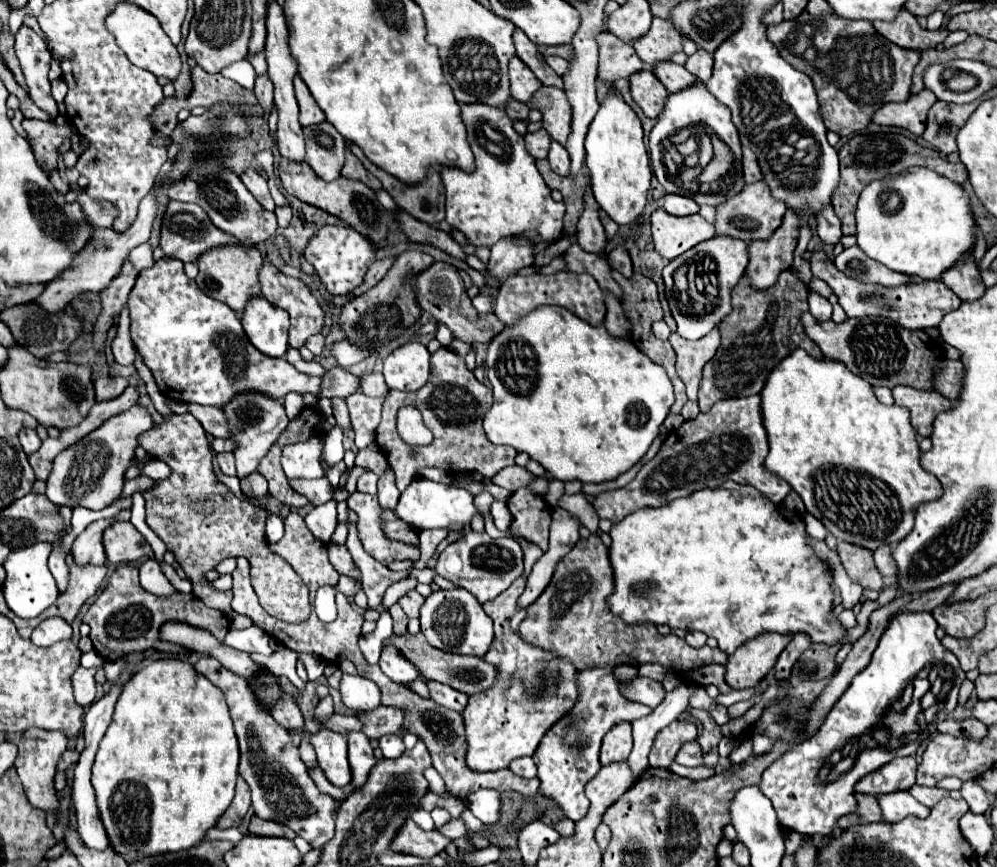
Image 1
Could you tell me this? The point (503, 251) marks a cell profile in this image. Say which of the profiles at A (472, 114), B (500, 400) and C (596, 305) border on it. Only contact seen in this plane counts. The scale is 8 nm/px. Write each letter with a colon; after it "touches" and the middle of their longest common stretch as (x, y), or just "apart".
A: touches (514, 235)
B: apart
C: touches (508, 277)

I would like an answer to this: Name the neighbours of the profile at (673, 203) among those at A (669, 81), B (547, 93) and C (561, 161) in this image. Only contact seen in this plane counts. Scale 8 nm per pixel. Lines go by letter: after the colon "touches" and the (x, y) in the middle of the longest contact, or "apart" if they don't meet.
A: apart
B: apart
C: apart

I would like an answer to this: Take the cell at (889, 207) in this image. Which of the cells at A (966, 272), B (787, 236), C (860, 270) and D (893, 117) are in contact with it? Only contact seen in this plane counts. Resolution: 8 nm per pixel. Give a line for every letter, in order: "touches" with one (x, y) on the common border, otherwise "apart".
A: touches (954, 263)
B: apart
C: touches (884, 264)
D: apart

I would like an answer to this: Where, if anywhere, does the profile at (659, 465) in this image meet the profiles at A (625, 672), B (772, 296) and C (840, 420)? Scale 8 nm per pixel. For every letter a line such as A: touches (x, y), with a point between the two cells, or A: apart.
A: apart
B: touches (728, 398)
C: touches (767, 448)

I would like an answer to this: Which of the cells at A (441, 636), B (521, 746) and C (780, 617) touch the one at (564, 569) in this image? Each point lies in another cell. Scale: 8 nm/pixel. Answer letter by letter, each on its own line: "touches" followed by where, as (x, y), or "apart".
A: apart
B: touches (541, 648)
C: touches (612, 591)

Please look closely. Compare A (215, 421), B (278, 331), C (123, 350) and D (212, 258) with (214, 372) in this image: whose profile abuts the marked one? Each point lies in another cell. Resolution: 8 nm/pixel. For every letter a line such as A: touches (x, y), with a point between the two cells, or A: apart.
A: touches (205, 405)
B: touches (253, 344)
C: touches (133, 343)
D: touches (215, 298)

